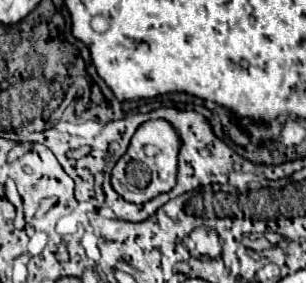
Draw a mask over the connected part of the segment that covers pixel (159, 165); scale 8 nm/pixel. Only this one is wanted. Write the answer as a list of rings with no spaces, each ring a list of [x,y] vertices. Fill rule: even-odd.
[[[151,119],[137,127],[127,153],[115,163],[111,183],[113,189],[129,203],[145,203],[161,193],[173,189],[177,179],[177,155],[181,149],[181,137],[175,127],[165,119]]]

